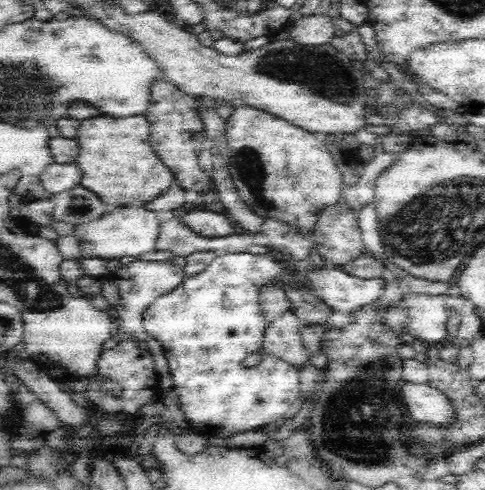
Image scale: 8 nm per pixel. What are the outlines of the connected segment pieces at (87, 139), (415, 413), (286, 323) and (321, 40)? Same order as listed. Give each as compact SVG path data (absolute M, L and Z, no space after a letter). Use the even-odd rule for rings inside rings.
M98 116L84 120L80 124L78 144L80 154L76 162L82 170L82 186L94 192L110 209L136 200L152 200L174 182L174 174L158 160L148 142L148 120L144 116Z
M404 383L399 386L400 398L404 400L410 416L416 423L424 422L434 427L450 427L457 423L457 414L450 404L448 397L438 389L430 385Z
M288 309L276 320L268 324L262 324L265 331L263 336L263 351L266 354L282 359L288 364L309 368L310 356L303 340L301 339L300 322L294 315L293 309Z
M318 12L314 16L300 18L292 26L290 39L304 46L320 46L330 42L330 39L339 34L335 31L335 22L329 14Z

